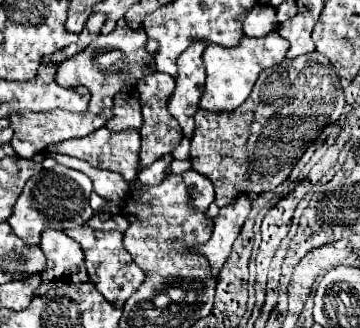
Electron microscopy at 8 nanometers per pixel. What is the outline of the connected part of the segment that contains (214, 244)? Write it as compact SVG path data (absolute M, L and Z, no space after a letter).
M239 195L231 205L219 209L219 215L215 217L211 239L205 245L193 247L195 253L203 255L209 261L209 267L215 275L225 265L225 261L231 253L233 241L239 237L239 231L245 223L249 211L251 211L251 201L247 199L247 195Z

